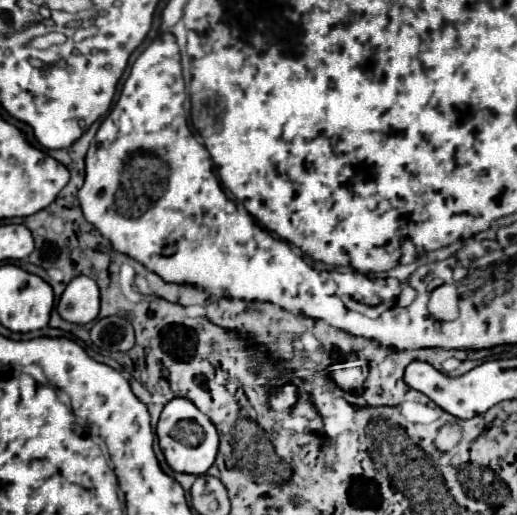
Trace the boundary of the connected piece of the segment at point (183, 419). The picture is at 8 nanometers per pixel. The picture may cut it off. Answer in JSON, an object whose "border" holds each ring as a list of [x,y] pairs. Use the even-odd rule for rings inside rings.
{"border":[[[172,399],[158,421],[156,435],[160,439],[160,449],[166,457],[166,463],[176,473],[192,473],[192,475],[204,475],[218,453],[218,431],[212,425],[212,421],[188,399]]]}

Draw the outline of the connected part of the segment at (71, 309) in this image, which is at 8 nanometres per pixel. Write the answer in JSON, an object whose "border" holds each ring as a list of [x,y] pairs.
{"border":[[[86,275],[74,277],[66,285],[56,309],[60,317],[70,323],[84,325],[94,321],[100,309],[100,291],[96,281],[92,281]]]}

